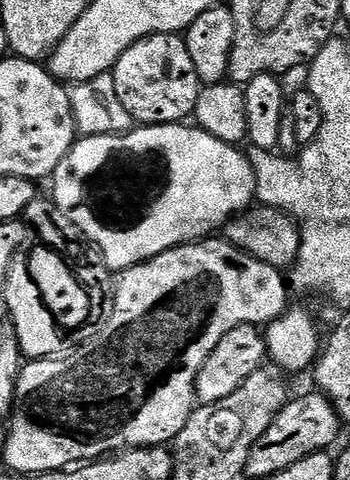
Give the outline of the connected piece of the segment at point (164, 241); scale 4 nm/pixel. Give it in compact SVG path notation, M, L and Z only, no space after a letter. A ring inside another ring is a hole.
M153 123L151 125L136 125L131 131L121 131L119 135L86 135L77 138L72 144L68 155L58 165L55 175L51 176L52 183L51 198L74 221L74 225L83 233L85 240L91 243L100 257L107 265L109 271L113 273L123 273L130 267L137 267L139 263L145 263L148 259L153 259L156 255L161 255L163 251L169 251L172 247L179 247L182 243L199 241L209 234L208 226L211 223L223 224L233 215L238 215L242 211L247 211L253 206L256 199L256 174L252 169L251 158L247 154L240 152L239 146L218 141L218 137L210 137L201 127L179 123Z

